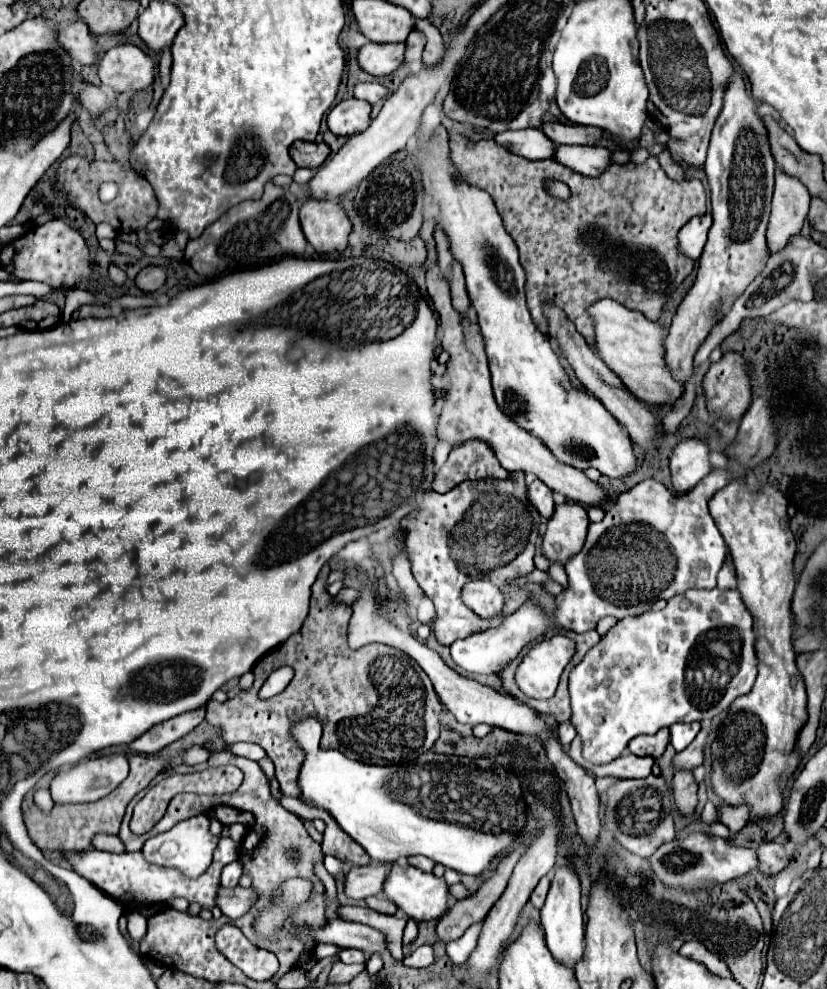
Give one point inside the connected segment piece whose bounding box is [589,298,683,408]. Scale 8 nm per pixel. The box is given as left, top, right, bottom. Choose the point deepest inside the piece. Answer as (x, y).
(633, 346)

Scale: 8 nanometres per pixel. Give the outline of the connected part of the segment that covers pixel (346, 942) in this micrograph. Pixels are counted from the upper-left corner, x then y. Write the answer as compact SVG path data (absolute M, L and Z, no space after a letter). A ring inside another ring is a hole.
M329 920L325 928L317 932L303 932L313 936L317 942L329 942L337 944L339 948L357 948L361 952L383 952L387 950L385 934L377 932L375 928L369 928L367 924L359 922L345 922L345 920Z

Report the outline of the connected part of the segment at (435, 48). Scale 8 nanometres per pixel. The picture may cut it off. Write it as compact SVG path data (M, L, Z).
M415 18L415 30L419 30L427 38L425 52L423 52L423 62L427 66L435 66L445 54L441 32L431 24L431 20L421 20L421 18Z

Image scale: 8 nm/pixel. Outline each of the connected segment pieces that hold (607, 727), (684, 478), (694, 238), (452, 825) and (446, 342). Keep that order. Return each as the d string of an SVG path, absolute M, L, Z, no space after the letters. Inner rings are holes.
M687 590L683 594L673 596L665 608L661 610L651 610L645 612L641 616L629 616L619 620L609 632L607 636L601 638L601 642L597 646L593 646L585 658L571 670L569 676L569 694L571 694L571 708L573 708L573 716L571 722L577 730L577 734L583 740L583 756L595 764L605 764L615 760L617 756L621 756L621 752L627 748L629 740L639 736L639 734L655 734L661 728L669 728L675 722L693 722L693 720L711 720L717 714L725 712L729 708L729 704L741 696L747 694L753 684L755 684L755 676L757 676L757 652L755 652L755 632L753 632L753 616L749 612L749 608L745 606L745 602L741 600L741 594L737 590Z
M701 438L681 440L671 456L671 480L677 492L689 492L705 478L713 466L709 462L709 444Z
M711 214L695 216L691 218L681 230L679 230L679 252L691 260L697 260L703 252L703 246L707 242L707 232L711 228Z
M313 716L297 720L291 726L291 736L305 754L297 780L301 800L327 810L341 830L359 842L375 862L395 862L399 856L423 854L459 874L479 876L489 868L497 854L515 842L515 834L525 826L527 804L519 792L521 782L509 768L501 768L501 764L493 764L489 758L469 758L429 750L421 754L421 762L405 766L373 766L351 760L339 750L323 750L319 746L321 734L323 724Z
M427 270L427 290L433 300L433 310L439 314L439 320L445 326L443 340L441 340L443 350L447 350L451 354L451 358L447 362L449 390L447 390L445 408L441 412L439 426L437 426L439 438L453 442L453 444L465 442L471 438L485 440L495 450L495 454L501 460L501 466L505 470L533 472L551 490L569 488L569 494L565 494L565 496L569 496L571 500L575 500L579 504L585 504L585 506L601 504L605 500L605 492L599 484L591 482L581 470L557 462L555 456L549 452L549 448L545 448L545 444L541 444L541 440L537 440L535 436L529 436L529 432L521 430L517 424L513 424L513 420L509 416L505 416L505 412L501 412L501 408L495 402L493 390L491 390L487 356L485 356L485 348L483 348L483 338L479 336L477 320L473 320L471 316L465 318L453 308L449 282L441 274L433 276L433 272ZM475 342L477 342L477 354L473 354L473 348L471 348L471 344L475 344Z

